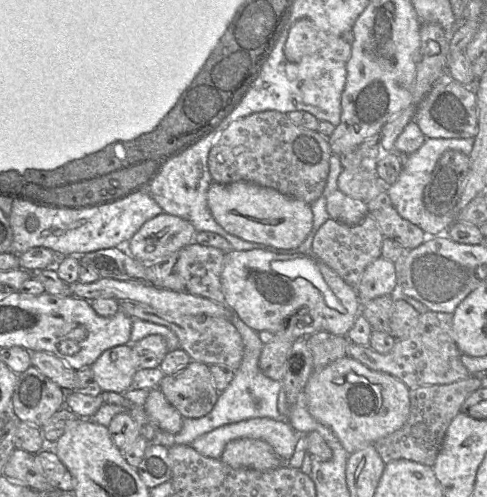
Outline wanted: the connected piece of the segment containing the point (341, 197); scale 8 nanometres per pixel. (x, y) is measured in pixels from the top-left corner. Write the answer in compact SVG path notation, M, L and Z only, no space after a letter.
M339 189L327 197L326 206L330 218L349 225L360 223L369 214L366 201L352 198Z

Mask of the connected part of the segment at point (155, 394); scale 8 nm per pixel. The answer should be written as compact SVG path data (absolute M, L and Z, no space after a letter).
M158 387L149 390L144 410L157 429L177 434L182 428L183 417L166 400Z

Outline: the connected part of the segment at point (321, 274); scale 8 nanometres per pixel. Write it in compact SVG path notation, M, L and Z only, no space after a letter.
M263 249L233 250L224 256L221 284L225 304L243 323L255 332L269 331L286 339L306 339L321 331L345 336L354 325L361 310L357 290L312 254L279 254Z

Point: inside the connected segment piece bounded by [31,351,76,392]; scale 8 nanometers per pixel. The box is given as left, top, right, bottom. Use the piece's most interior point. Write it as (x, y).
(56, 369)

